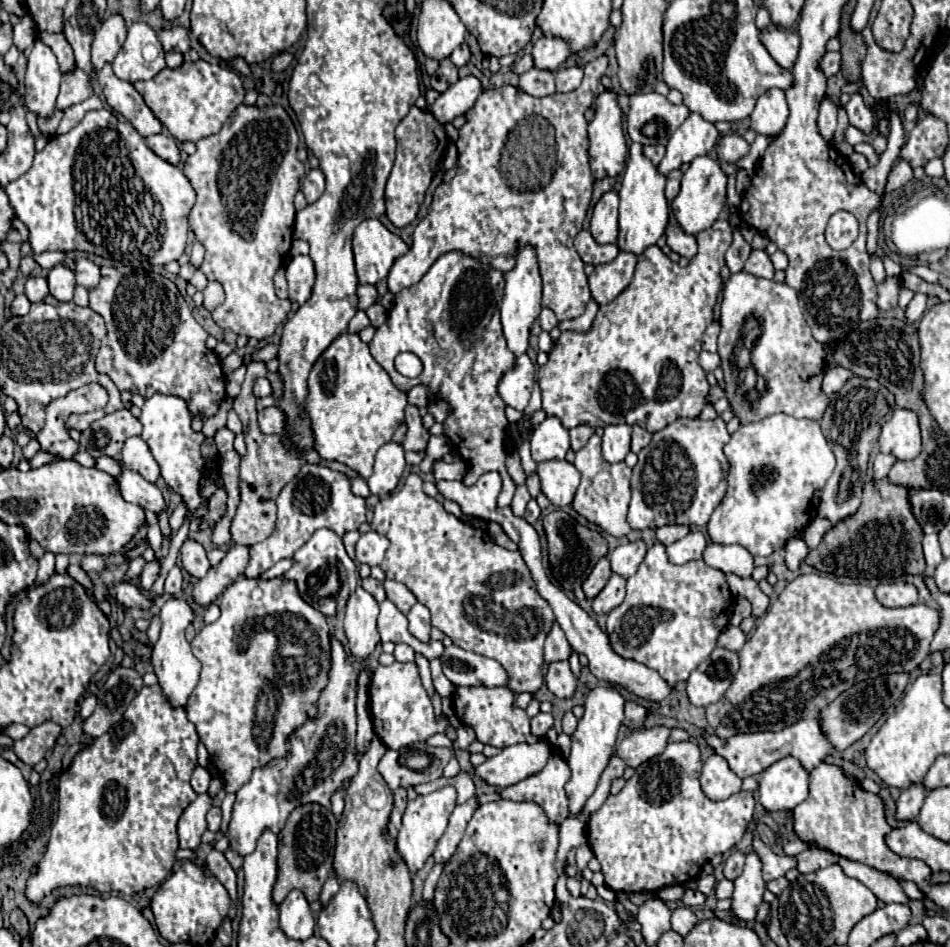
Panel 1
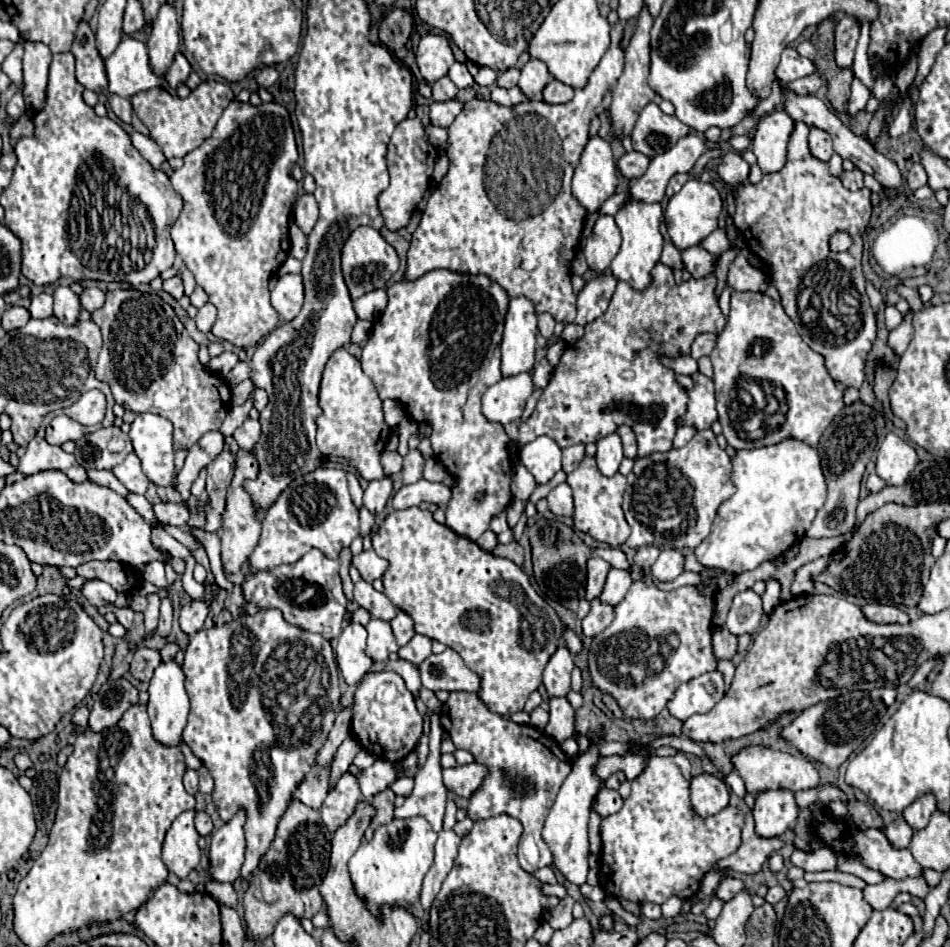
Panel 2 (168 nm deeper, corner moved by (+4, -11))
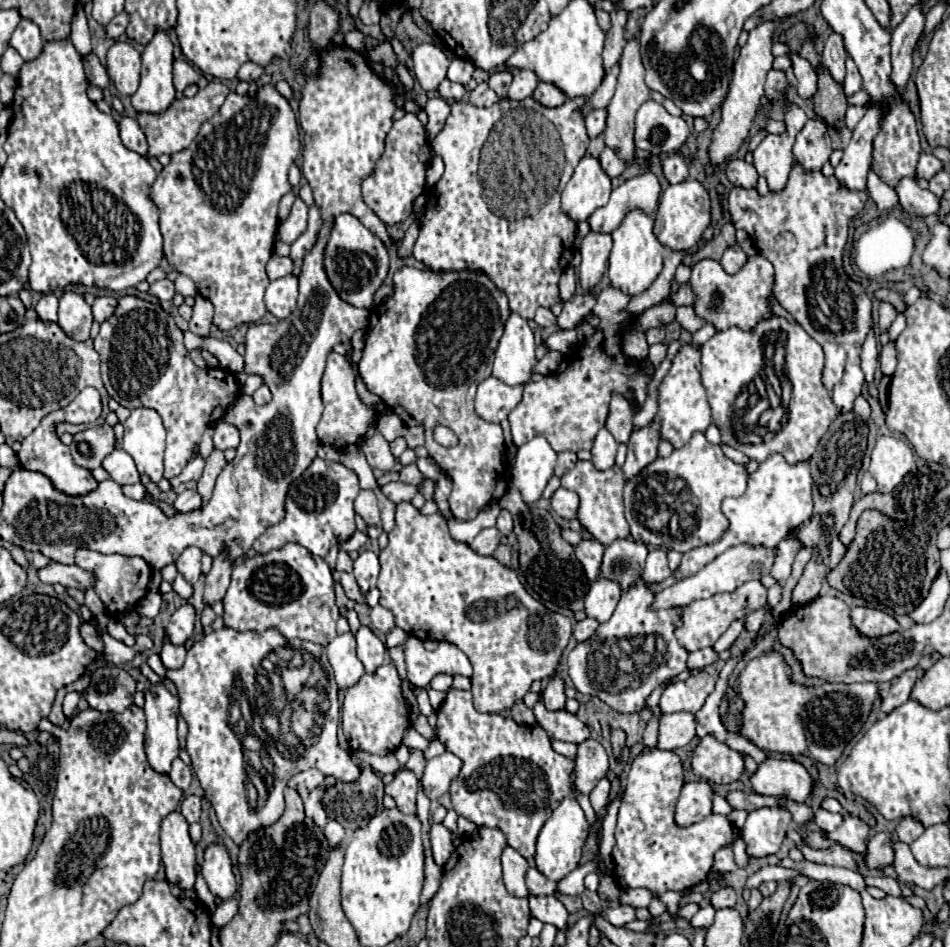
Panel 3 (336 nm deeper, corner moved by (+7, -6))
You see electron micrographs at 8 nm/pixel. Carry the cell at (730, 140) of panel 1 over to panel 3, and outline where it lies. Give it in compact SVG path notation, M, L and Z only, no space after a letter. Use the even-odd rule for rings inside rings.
M730 158L726 162L726 176L734 186L740 186L740 188L754 188L758 184L756 168L746 160Z

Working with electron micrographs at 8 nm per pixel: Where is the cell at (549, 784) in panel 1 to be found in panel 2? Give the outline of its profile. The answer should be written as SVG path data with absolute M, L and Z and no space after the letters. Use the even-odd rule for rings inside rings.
M453 691L447 703L443 703L439 715L441 725L449 733L455 747L473 753L477 763L489 767L489 775L483 781L483 787L479 787L479 791L471 795L467 815L473 821L495 817L501 813L517 817L525 829L519 841L521 867L533 873L541 867L553 865L553 853L543 841L541 831L555 803L559 787L571 771L571 759L563 753L559 743L535 727L517 725L511 719L493 713L477 697L477 693Z

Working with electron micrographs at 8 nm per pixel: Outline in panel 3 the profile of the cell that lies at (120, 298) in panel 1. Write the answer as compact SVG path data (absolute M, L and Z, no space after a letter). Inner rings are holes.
M124 296L118 300L116 314L100 326L100 334L94 340L94 348L102 360L102 380L104 380L108 394L120 406L124 406L128 410L146 406L146 408L156 410L162 416L164 428L168 432L166 454L164 454L164 478L178 476L184 470L184 466L192 458L196 458L198 444L200 444L200 438L202 438L206 426L218 422L226 414L226 410L234 402L234 398L238 396L240 390L238 390L236 376L232 372L220 370L220 368L198 368L190 360L188 350L182 344L182 332L174 324L174 318L170 314L166 314L158 304L140 300L136 296Z

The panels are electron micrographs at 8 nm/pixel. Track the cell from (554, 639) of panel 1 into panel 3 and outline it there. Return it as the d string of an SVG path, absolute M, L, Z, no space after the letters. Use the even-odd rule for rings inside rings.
M554 676L554 678L548 682L548 686L544 688L542 696L544 696L544 706L546 706L546 710L552 710L552 712L562 710L562 708L564 708L564 702L566 702L562 678Z

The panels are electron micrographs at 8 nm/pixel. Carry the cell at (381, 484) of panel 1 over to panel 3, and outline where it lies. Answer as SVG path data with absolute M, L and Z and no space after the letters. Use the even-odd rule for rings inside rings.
M360 490L360 494L354 500L354 512L362 516L362 520L368 526L380 524L380 512L378 512L378 500L372 490Z

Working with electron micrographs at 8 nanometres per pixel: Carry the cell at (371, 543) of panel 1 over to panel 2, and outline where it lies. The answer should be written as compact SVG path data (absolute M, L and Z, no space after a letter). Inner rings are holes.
M369 549L369 551L361 551L359 555L353 557L353 567L361 573L361 577L367 583L373 583L375 579L379 579L385 573L387 561L383 557L379 557L373 549Z

